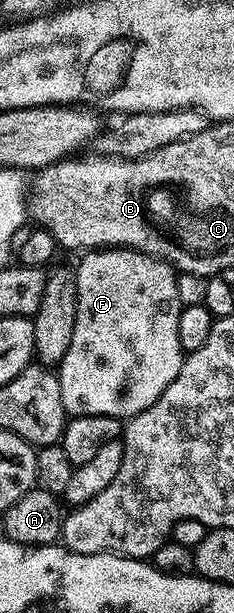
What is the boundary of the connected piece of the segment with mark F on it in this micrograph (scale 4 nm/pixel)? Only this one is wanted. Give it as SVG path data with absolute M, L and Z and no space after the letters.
M108 247L105 249L90 249L76 266L76 329L72 329L72 345L68 353L64 353L62 362L56 368L60 381L60 398L64 400L64 409L67 416L76 415L107 415L123 421L129 421L133 415L139 415L148 405L152 405L176 381L182 368L184 352L180 345L180 313L182 302L176 293L178 275L165 259L158 259L154 255L146 255L142 251L133 251L131 247Z

